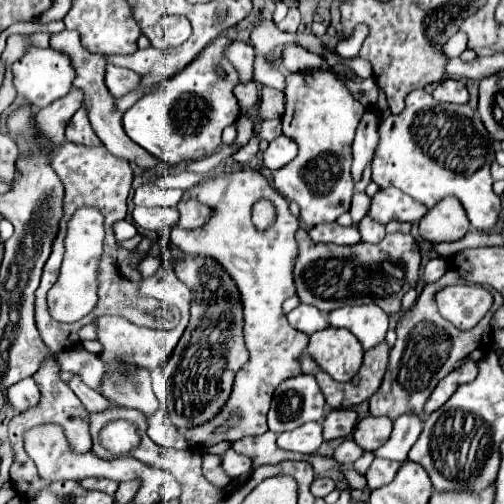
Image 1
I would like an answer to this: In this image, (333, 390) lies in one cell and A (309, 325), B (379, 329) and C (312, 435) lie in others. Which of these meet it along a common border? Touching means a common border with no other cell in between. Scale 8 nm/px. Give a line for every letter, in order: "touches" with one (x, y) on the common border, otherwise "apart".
A: apart
B: touches (375, 345)
C: apart

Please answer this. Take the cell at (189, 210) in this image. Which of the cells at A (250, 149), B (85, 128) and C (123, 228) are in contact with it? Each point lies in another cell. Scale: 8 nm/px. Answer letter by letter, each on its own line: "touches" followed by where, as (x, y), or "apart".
A: apart
B: apart
C: apart

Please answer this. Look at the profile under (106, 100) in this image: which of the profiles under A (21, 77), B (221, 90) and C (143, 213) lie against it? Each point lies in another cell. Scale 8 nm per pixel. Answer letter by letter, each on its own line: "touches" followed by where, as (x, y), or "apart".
A: touches (68, 59)
B: touches (139, 145)
C: apart

